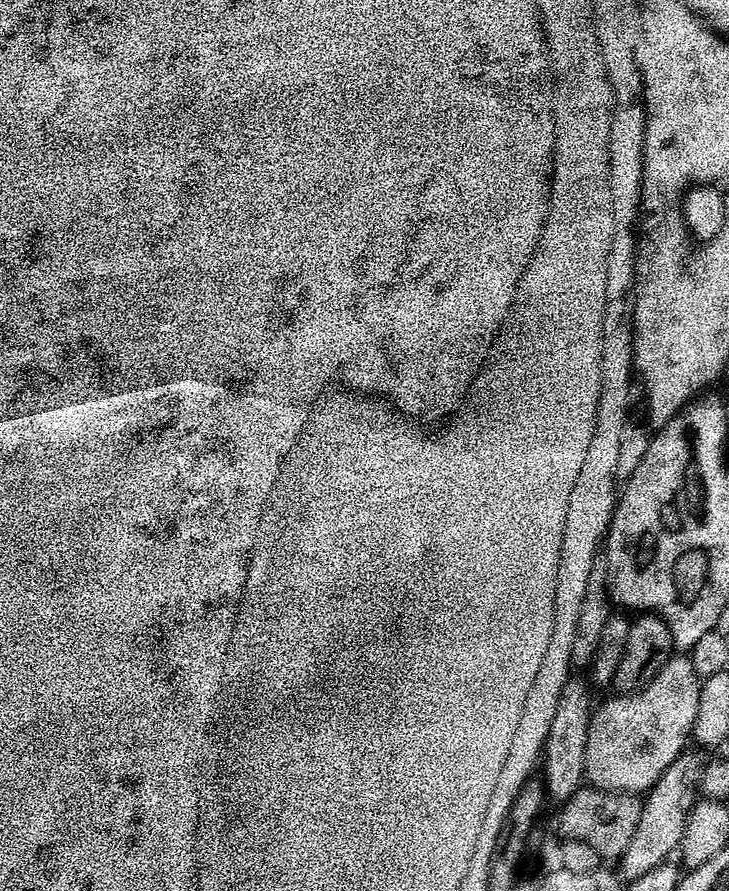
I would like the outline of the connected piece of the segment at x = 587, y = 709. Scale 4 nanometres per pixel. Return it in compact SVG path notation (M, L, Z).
M570 686L564 689L560 705L552 723L552 734L548 737L546 751L542 757L542 772L548 779L548 792L559 802L572 799L585 783L584 763L588 745L588 725L594 715L594 703L588 697L589 689L585 686Z

